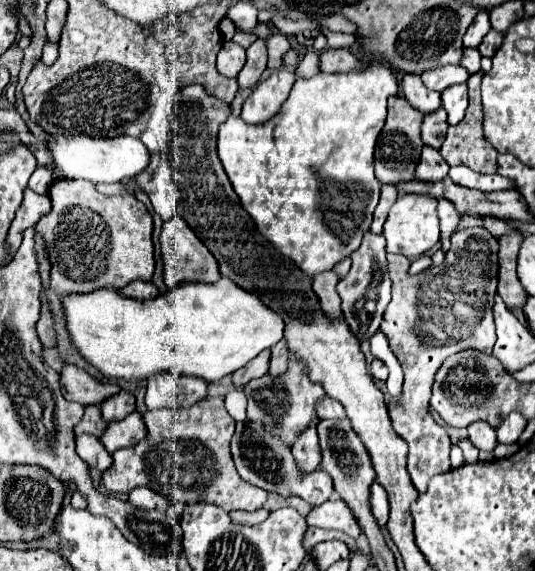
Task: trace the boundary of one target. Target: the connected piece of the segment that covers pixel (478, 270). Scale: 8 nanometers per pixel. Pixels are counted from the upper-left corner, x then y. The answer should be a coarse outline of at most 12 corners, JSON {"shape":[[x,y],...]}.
{"shape":[[457,230],[439,268],[393,280],[381,330],[403,366],[389,402],[419,494],[451,470],[429,414],[443,362],[491,352],[499,242]]}

